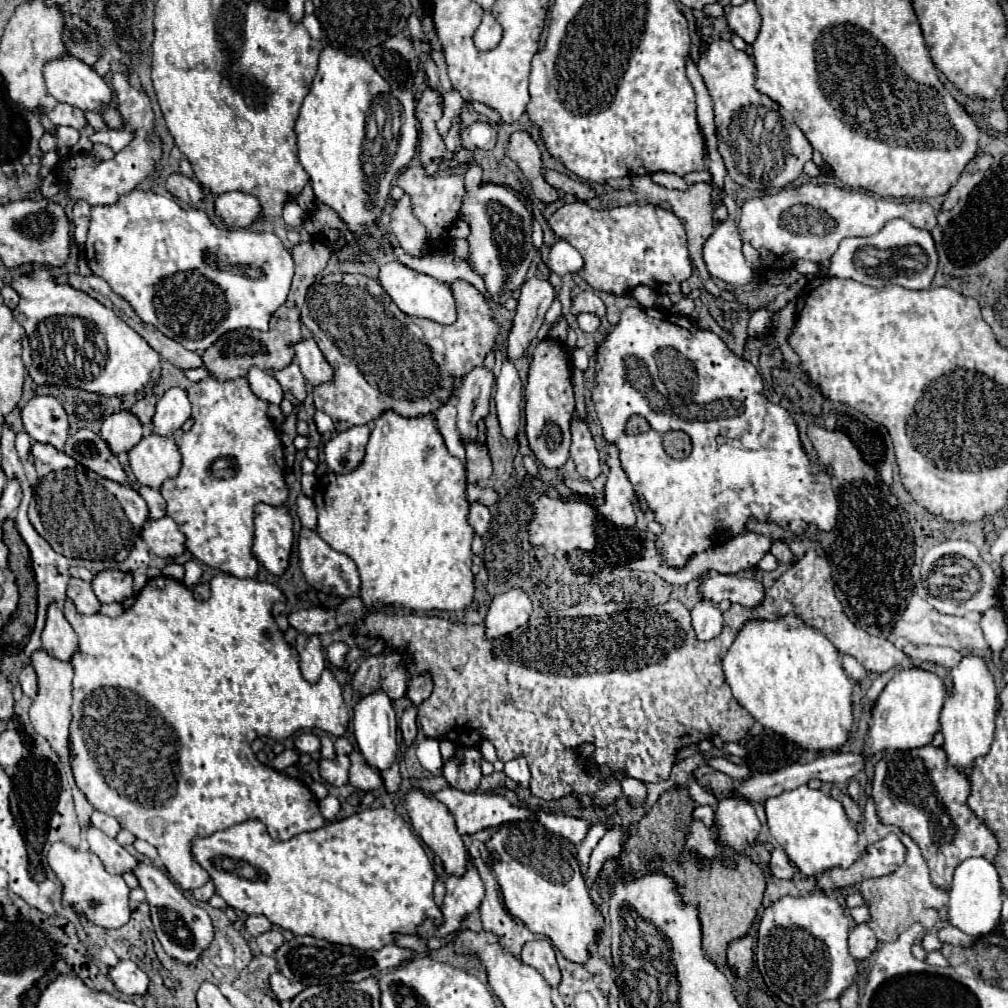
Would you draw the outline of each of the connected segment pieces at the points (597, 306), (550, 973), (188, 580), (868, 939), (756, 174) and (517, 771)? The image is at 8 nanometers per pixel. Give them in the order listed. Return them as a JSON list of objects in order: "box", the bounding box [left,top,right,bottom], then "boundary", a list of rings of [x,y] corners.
[{"box":[572,291,606,317],"boundary":[[[582,291],[572,301],[572,313],[578,315],[578,313],[584,313],[584,311],[590,311],[590,313],[596,313],[598,317],[604,317],[606,315],[606,305],[598,297],[598,293],[594,293],[594,291]]]},{"box":[520,939,562,987],"boundary":[[[538,939],[538,941],[526,943],[522,953],[520,953],[520,959],[522,959],[522,963],[534,967],[544,977],[544,981],[550,987],[558,987],[560,985],[562,975],[560,975],[560,969],[558,969],[558,963],[556,963],[556,957],[554,957],[554,949],[552,949],[550,941]]]},{"box":[184,561,202,587],"boundary":[[[188,561],[188,563],[184,563],[184,583],[188,585],[188,587],[194,587],[196,583],[198,583],[198,579],[200,579],[200,575],[202,575],[202,569],[200,569],[200,565],[196,563],[196,561]]]},{"box":[848,923,876,961],"boundary":[[[862,923],[862,925],[856,925],[850,935],[848,935],[848,947],[850,947],[850,955],[858,961],[864,961],[868,959],[874,951],[876,951],[876,935],[874,931]]]},{"box":[698,39,812,189],"boundary":[[[718,39],[700,57],[698,71],[714,101],[718,151],[728,175],[748,189],[782,189],[794,181],[804,163],[812,159],[812,145],[794,123],[794,117],[756,89],[754,61],[744,51],[734,49],[730,41]]]},{"box":[504,757,530,787],"boundary":[[[516,757],[504,763],[504,773],[518,785],[528,787],[530,783],[530,769],[528,769],[528,761],[524,757]]]}]

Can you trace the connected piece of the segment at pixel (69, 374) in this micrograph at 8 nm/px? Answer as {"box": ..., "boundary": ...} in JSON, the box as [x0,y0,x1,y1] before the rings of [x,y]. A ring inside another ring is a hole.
{"box":[10,267,160,397],"boundary":[[[40,267],[28,275],[18,275],[12,279],[10,287],[20,295],[20,303],[14,309],[14,319],[24,327],[22,361],[36,385],[70,385],[106,397],[120,397],[136,393],[146,383],[160,377],[158,353],[154,353],[154,349],[150,349],[150,345],[112,309],[68,283],[56,283],[50,267]]]}

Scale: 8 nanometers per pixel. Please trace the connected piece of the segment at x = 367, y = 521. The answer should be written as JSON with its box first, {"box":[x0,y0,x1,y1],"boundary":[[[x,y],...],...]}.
{"box":[312,413,474,611],"boundary":[[[382,413],[382,417],[378,417],[378,421],[372,423],[372,433],[370,433],[370,441],[366,447],[366,455],[362,459],[362,463],[346,475],[338,475],[338,473],[326,473],[318,479],[318,487],[316,493],[312,497],[316,511],[318,511],[318,525],[316,525],[316,533],[336,551],[344,551],[356,565],[360,565],[360,579],[362,579],[362,599],[366,603],[366,607],[384,607],[384,603],[394,603],[394,607],[398,609],[408,609],[408,611],[430,611],[430,609],[438,609],[438,611],[464,611],[474,597],[474,575],[470,571],[472,567],[472,537],[474,537],[474,529],[468,523],[468,501],[466,501],[466,467],[458,457],[452,457],[444,445],[444,439],[440,435],[440,431],[436,429],[436,425],[430,421],[430,417],[398,417],[396,413]]]}

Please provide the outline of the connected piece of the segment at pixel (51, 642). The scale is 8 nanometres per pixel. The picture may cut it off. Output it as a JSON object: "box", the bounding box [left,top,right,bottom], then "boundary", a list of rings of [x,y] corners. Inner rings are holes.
{"box":[42,601,78,661],"boundary":[[[50,601],[46,611],[46,625],[42,631],[42,647],[54,657],[62,661],[70,661],[74,649],[78,649],[76,641],[78,641],[76,633],[66,621],[66,617],[62,615],[62,609],[58,609],[58,605]]]}

